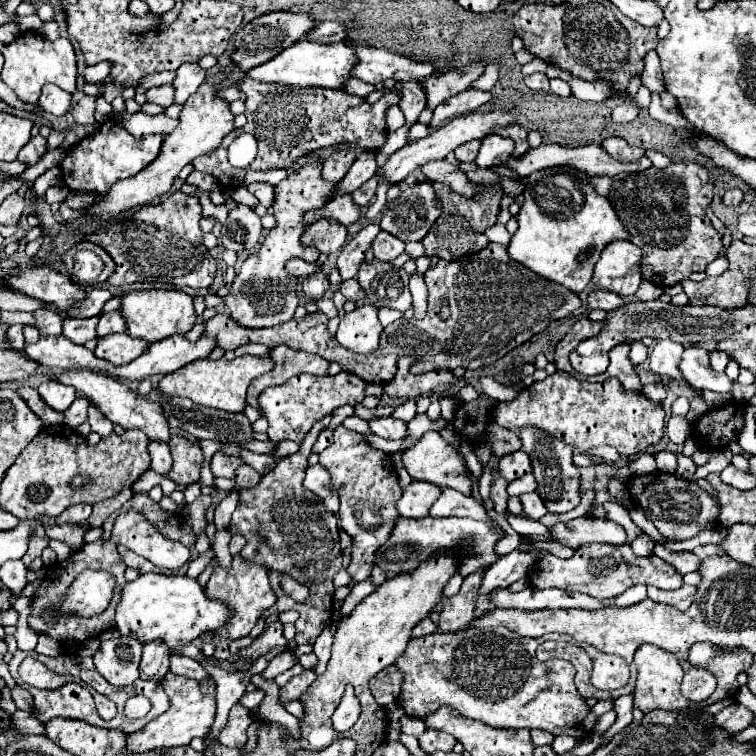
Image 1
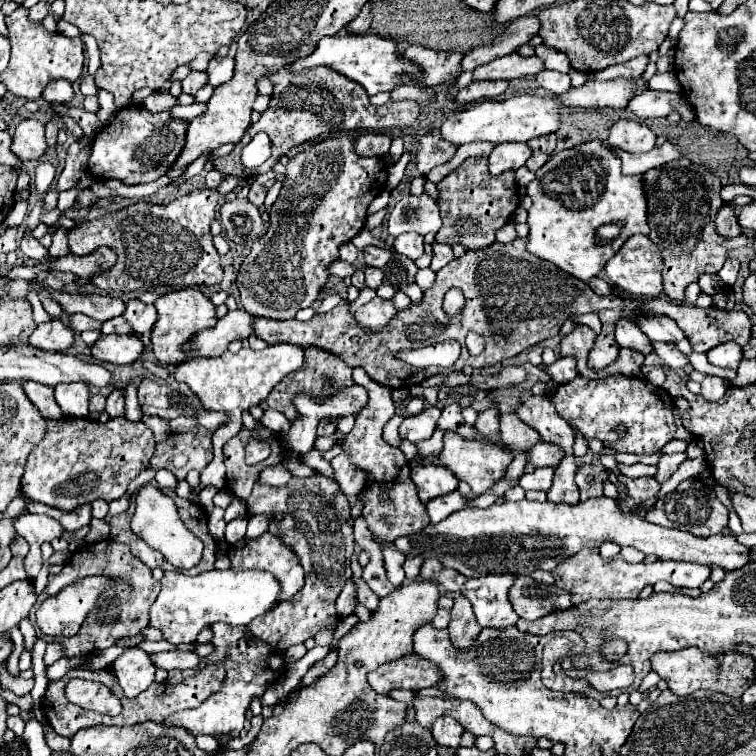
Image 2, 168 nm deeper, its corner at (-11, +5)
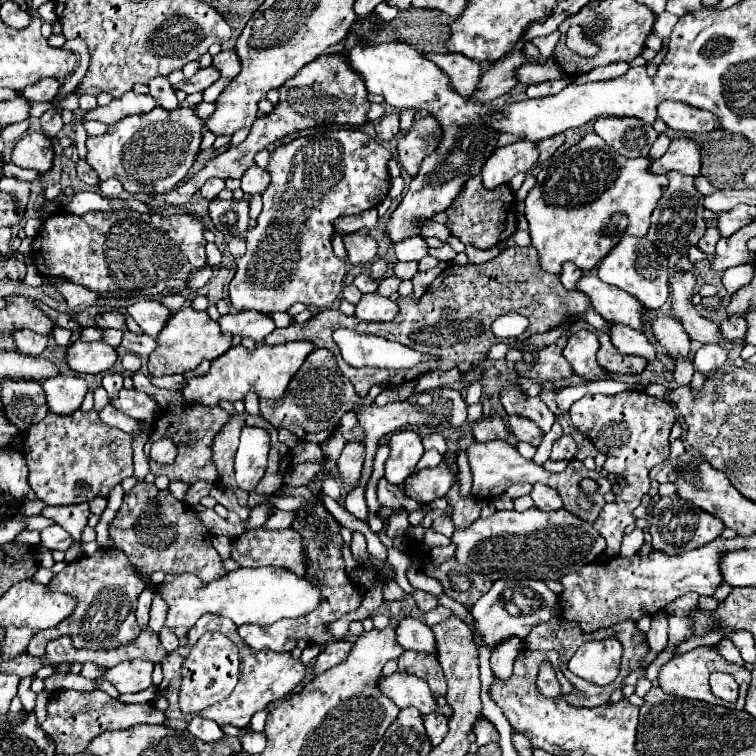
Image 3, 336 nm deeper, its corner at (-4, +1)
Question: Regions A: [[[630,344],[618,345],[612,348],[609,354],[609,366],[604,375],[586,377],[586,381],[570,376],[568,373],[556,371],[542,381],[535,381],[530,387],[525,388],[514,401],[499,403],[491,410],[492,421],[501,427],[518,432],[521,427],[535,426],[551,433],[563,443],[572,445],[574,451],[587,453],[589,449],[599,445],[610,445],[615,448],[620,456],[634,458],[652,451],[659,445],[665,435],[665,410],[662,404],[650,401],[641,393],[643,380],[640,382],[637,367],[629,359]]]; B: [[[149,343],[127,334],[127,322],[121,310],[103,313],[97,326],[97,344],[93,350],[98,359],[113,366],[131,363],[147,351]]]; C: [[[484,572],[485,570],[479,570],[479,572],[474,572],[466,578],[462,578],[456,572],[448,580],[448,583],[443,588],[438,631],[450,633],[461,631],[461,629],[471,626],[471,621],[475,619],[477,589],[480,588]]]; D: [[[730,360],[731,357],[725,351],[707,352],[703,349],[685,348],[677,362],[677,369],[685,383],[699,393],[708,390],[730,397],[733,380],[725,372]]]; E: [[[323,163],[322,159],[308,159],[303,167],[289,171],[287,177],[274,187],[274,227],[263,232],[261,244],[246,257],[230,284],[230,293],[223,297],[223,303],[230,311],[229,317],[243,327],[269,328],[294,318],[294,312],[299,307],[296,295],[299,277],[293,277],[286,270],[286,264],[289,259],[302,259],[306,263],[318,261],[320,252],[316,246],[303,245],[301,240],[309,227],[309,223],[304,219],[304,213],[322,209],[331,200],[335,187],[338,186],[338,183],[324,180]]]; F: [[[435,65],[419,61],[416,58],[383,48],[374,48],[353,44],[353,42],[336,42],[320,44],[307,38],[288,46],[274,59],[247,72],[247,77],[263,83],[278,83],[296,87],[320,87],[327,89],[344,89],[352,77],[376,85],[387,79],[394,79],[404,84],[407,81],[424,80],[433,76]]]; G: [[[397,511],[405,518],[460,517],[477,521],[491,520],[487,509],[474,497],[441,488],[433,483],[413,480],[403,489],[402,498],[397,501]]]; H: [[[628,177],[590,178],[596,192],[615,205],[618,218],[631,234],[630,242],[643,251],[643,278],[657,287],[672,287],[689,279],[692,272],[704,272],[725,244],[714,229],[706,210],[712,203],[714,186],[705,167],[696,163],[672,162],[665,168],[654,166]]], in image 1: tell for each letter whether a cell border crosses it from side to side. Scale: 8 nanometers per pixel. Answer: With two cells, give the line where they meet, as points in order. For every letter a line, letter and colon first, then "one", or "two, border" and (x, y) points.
A: two, border (585, 381), (597, 382), (608, 377), (614, 377), (628, 390), (639, 391)
B: two, border (126, 332), (111, 333), (97, 338)
C: two, border (464, 578), (455, 594), (443, 598)
D: two, border (709, 352), (708, 364), (714, 370), (724, 372)
E: one
F: two, border (345, 42), (355, 50), (357, 57), (357, 62), (350, 71), (353, 76)
G: two, border (442, 488), (440, 494), (427, 510), (428, 515)
H: one

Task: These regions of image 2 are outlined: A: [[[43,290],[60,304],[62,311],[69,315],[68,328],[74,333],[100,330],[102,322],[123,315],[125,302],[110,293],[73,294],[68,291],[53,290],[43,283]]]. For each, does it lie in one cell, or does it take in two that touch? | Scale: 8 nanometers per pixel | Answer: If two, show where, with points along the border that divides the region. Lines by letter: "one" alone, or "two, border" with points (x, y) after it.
A: two, border (69, 315), (78, 312), (84, 313), (100, 323)

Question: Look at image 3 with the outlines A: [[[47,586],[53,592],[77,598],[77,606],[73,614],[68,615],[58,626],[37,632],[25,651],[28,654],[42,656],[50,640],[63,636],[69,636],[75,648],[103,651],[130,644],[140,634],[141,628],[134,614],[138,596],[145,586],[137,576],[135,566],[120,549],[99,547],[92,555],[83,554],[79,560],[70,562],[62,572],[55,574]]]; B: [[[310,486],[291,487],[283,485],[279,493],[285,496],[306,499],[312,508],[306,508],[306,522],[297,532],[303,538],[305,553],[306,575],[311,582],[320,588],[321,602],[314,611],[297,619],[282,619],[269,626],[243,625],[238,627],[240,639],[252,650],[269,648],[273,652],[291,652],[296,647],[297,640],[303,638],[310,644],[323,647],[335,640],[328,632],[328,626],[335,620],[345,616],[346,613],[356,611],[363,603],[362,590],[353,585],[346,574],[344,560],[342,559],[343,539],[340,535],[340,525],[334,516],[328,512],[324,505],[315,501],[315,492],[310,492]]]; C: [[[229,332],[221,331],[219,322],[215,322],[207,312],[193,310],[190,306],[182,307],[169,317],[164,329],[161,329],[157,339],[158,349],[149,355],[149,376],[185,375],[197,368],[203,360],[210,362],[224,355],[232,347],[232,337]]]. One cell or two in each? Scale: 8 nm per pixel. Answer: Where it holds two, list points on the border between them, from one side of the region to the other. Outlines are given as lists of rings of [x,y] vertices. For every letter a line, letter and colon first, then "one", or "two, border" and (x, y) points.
A: one
B: one
C: one

